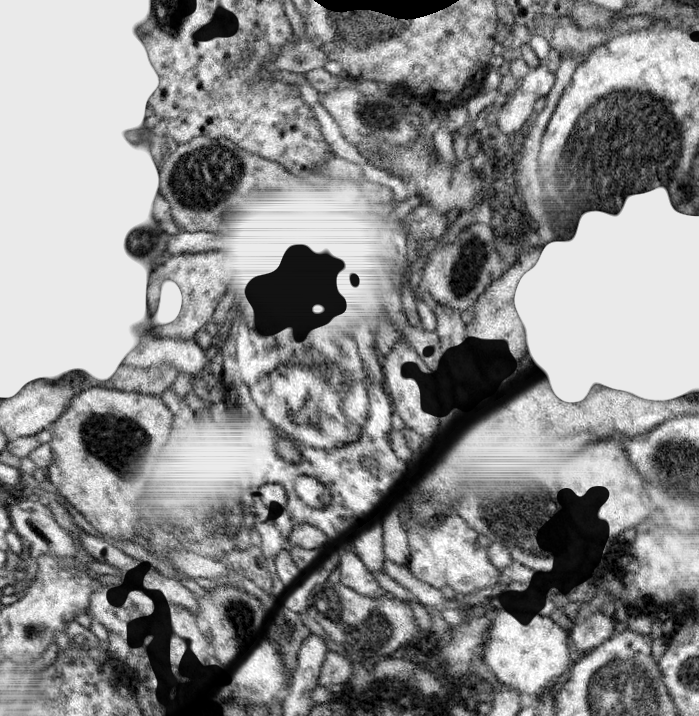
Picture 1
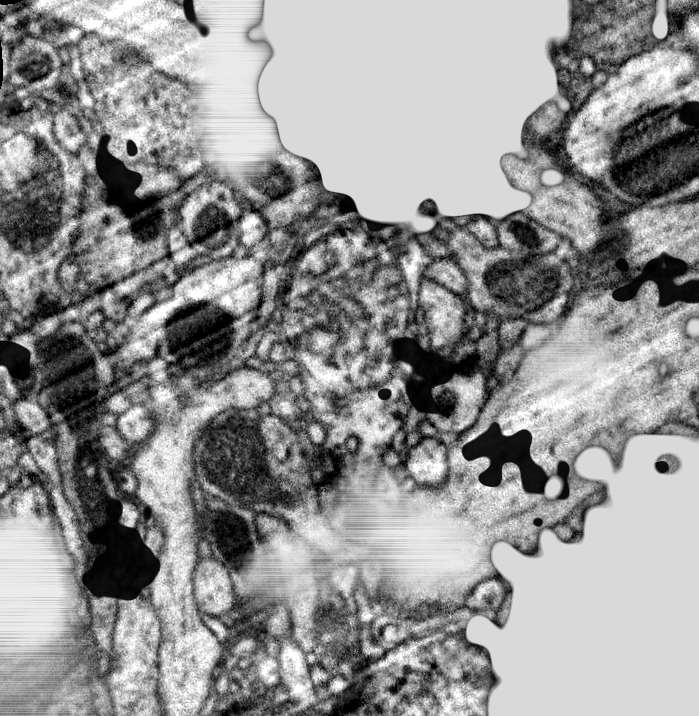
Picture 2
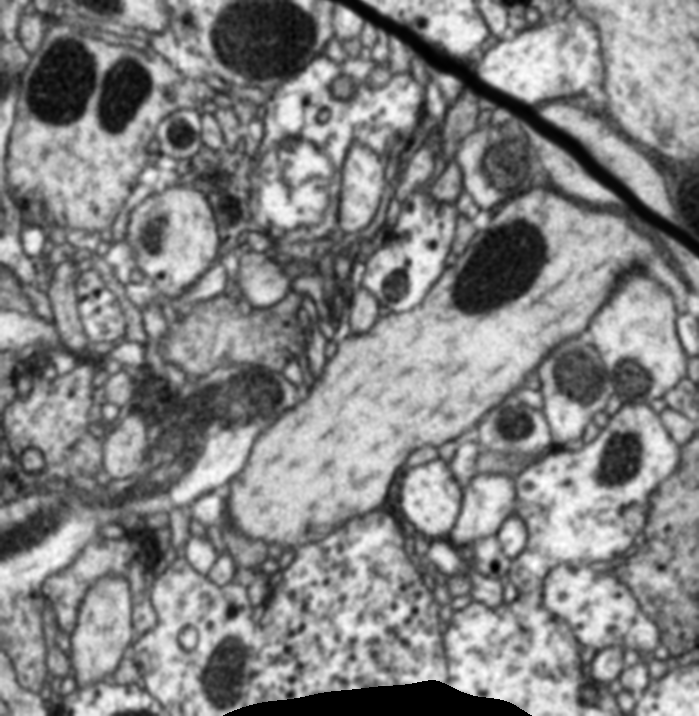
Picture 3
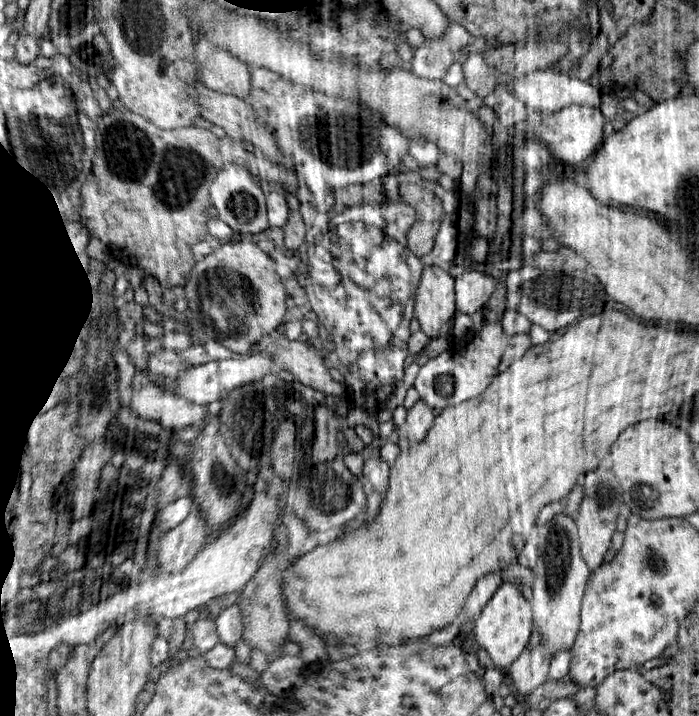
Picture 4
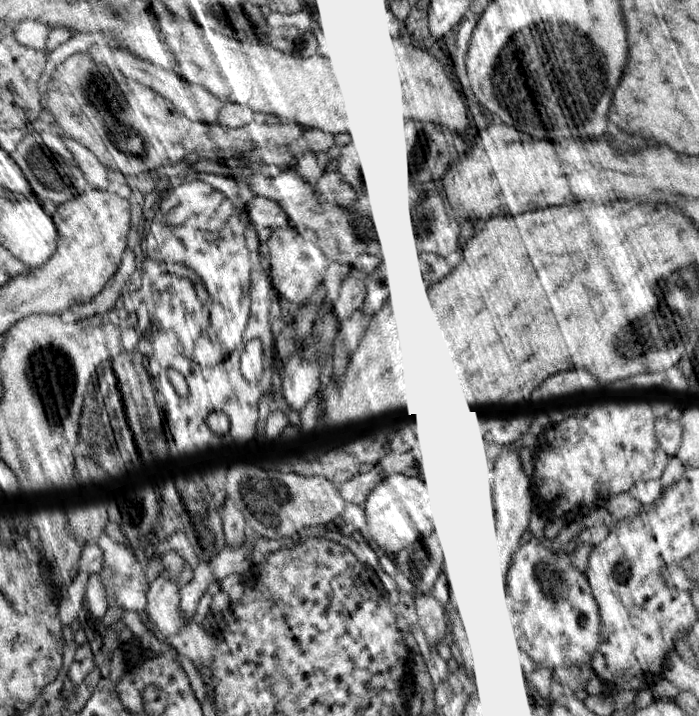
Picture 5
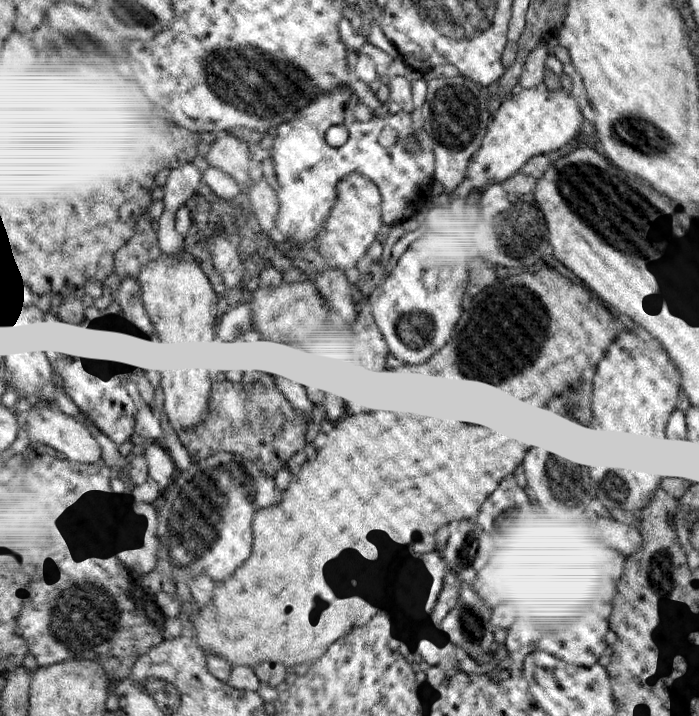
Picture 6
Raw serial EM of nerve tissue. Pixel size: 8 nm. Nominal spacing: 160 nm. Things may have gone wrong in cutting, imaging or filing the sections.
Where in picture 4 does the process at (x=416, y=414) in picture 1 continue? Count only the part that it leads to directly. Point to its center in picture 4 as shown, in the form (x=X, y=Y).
(x=435, y=300)

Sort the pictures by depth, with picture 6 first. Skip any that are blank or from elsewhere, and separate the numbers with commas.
6, 3, 4, 2, 5, 1

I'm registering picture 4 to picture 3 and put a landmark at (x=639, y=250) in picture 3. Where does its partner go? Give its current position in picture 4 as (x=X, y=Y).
(x=687, y=382)

